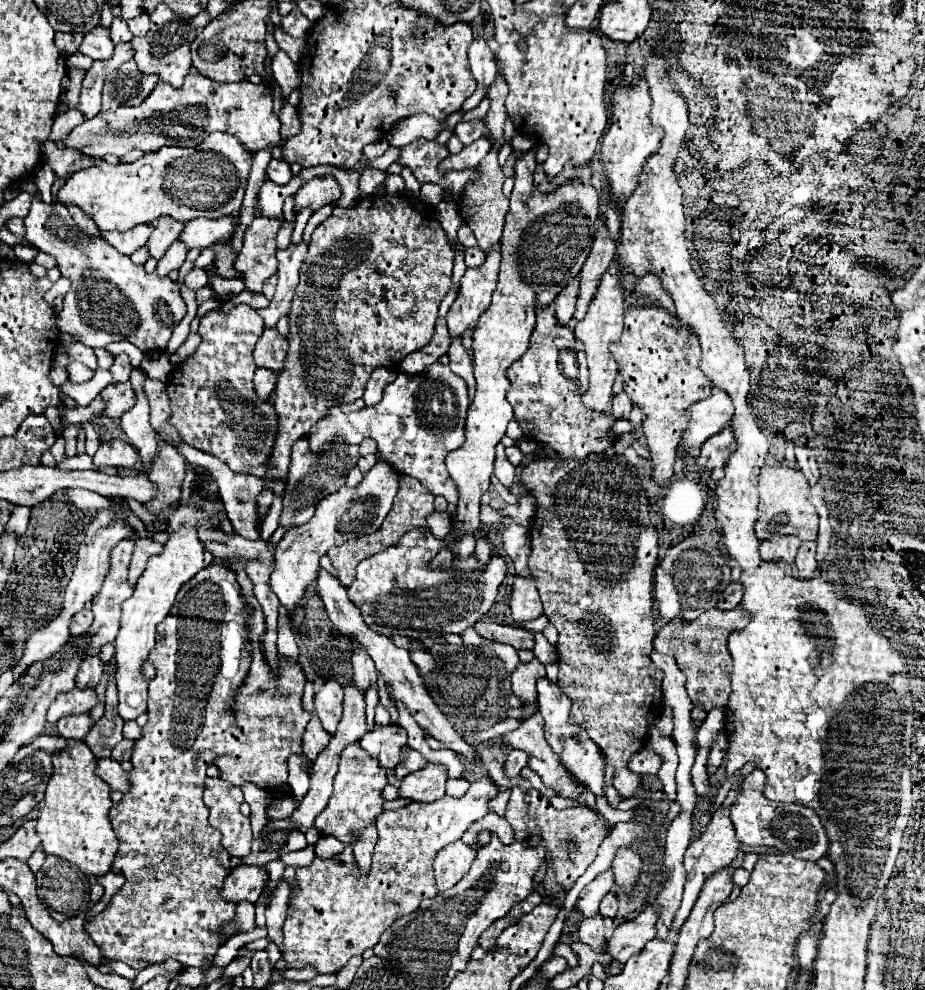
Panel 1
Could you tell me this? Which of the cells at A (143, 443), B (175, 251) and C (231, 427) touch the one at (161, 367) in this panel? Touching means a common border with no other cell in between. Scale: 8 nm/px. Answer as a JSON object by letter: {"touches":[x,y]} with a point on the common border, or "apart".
{"A":{"touches":[145,371]},"B":"apart","C":{"touches":[170,374]}}

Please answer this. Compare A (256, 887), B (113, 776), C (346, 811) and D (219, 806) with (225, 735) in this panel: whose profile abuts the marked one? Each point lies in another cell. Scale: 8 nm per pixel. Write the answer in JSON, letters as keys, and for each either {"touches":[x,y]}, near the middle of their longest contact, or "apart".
{"A":{"touches":[222,887]},"B":{"touches":[129,782]},"C":"apart","D":{"touches":[209,822]}}

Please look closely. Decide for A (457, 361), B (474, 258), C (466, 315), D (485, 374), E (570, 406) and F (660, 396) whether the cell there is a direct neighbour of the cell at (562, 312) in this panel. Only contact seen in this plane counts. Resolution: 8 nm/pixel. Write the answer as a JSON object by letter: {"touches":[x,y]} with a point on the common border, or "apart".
{"A":"apart","B":"apart","C":"apart","D":{"touches":[563,288]},"E":{"touches":[556,319]},"F":"apart"}

